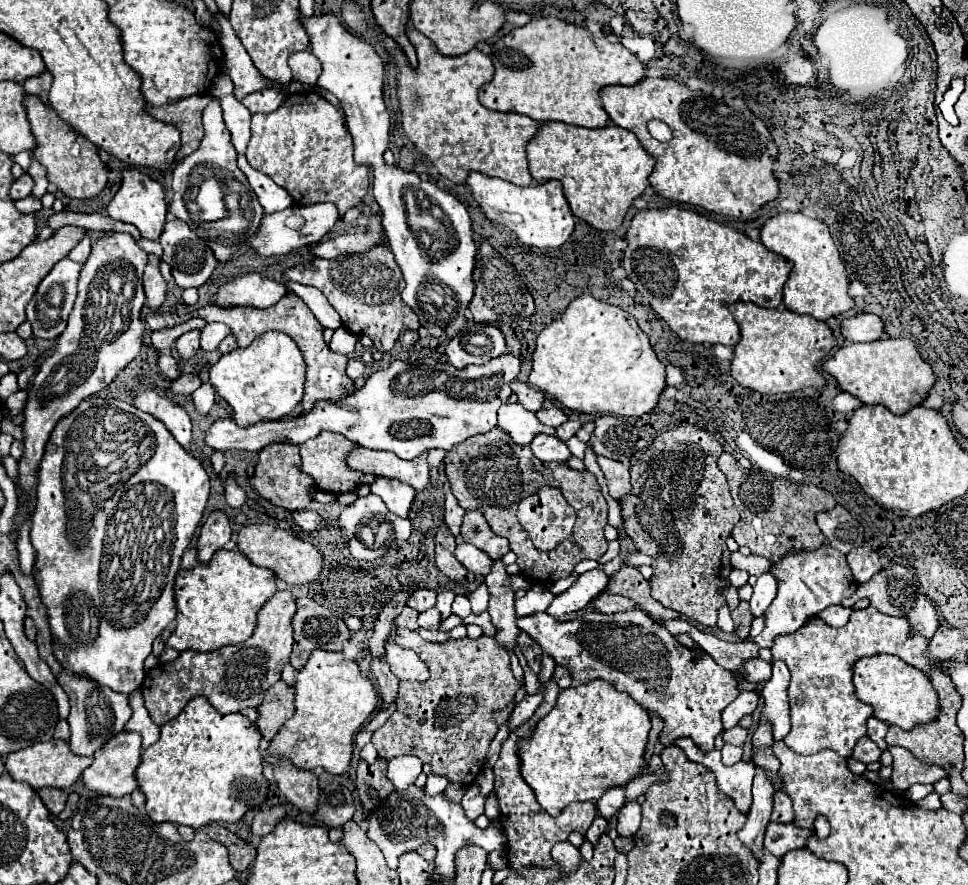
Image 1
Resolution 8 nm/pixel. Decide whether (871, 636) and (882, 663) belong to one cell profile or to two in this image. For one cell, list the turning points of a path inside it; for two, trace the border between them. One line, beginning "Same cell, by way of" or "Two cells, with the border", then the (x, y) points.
Two cells, with the border (873, 715), (873, 708), (856, 698), (852, 668), (858, 658), (881, 653), (891, 654), (925, 673)

